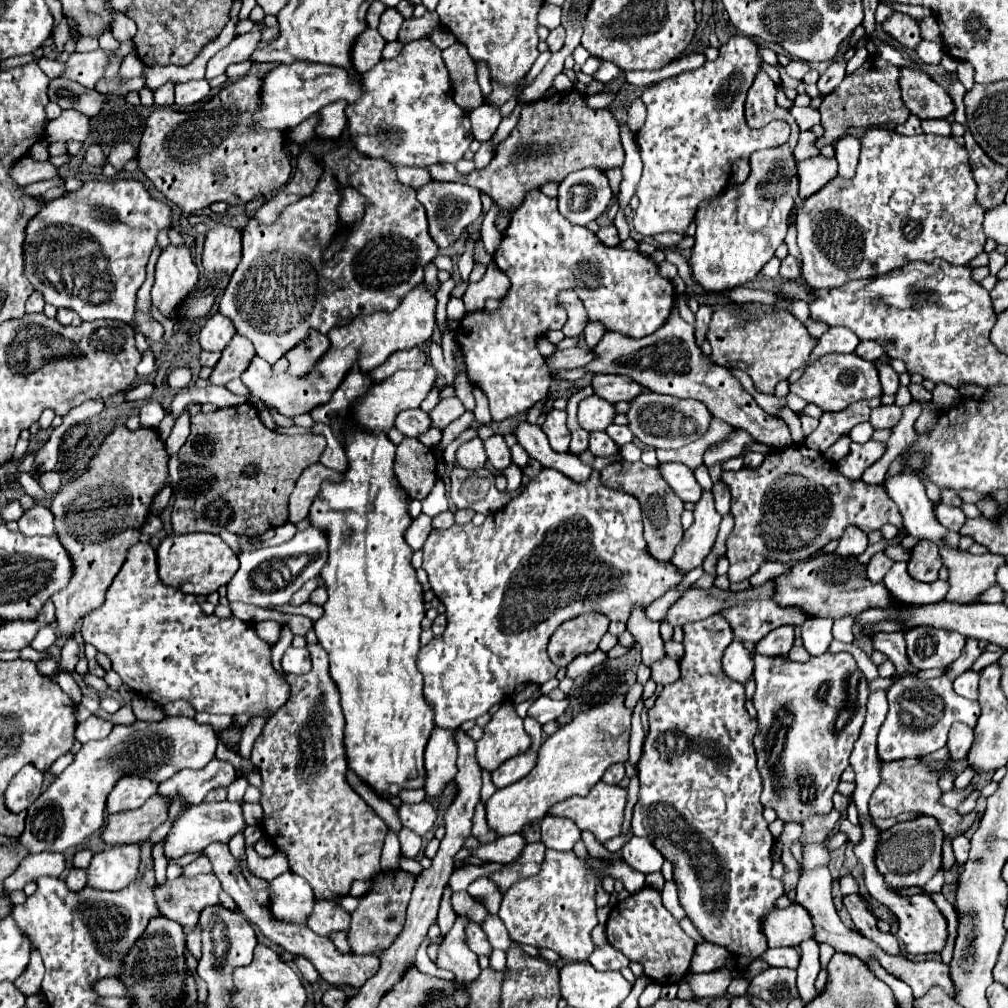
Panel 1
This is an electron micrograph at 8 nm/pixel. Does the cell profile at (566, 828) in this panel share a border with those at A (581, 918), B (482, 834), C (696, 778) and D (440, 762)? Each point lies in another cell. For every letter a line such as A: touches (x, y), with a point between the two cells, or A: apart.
A: touches (559, 850)
B: apart
C: apart
D: apart

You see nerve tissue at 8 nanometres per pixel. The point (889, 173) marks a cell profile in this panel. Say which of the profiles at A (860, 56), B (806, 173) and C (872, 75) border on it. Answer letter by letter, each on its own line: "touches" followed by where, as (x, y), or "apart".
A: apart
B: touches (819, 189)
C: touches (879, 126)

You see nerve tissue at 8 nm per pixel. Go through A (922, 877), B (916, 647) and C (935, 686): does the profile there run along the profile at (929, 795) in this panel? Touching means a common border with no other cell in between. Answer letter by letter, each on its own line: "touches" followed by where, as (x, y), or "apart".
A: touches (935, 820)
B: apart
C: touches (901, 759)

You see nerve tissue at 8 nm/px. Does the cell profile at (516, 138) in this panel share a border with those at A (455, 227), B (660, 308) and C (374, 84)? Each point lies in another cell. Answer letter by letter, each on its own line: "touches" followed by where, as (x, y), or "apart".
A: touches (459, 182)
B: touches (524, 200)
C: touches (439, 163)

